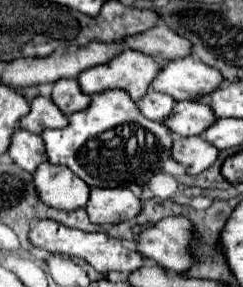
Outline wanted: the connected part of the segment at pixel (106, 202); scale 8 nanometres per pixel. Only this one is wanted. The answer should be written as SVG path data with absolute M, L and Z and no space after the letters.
M129 187L91 189L85 211L93 223L121 223L139 215L141 199Z

